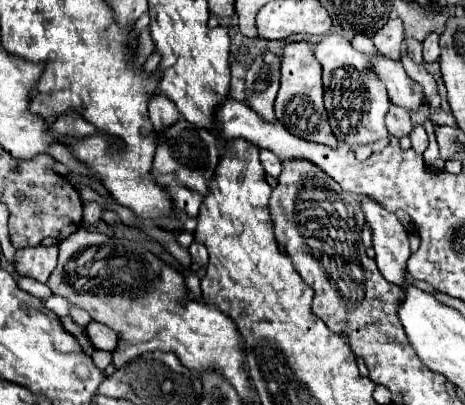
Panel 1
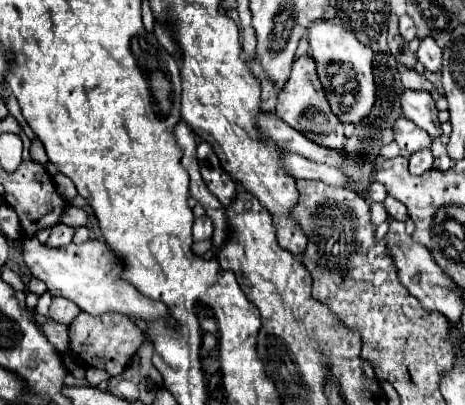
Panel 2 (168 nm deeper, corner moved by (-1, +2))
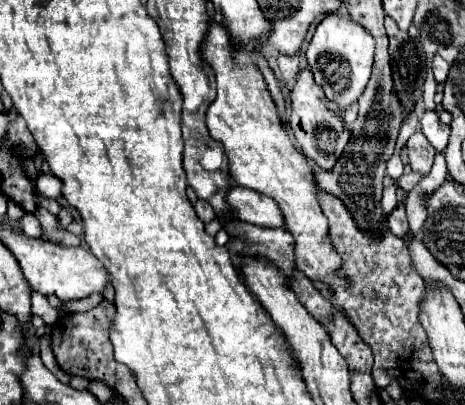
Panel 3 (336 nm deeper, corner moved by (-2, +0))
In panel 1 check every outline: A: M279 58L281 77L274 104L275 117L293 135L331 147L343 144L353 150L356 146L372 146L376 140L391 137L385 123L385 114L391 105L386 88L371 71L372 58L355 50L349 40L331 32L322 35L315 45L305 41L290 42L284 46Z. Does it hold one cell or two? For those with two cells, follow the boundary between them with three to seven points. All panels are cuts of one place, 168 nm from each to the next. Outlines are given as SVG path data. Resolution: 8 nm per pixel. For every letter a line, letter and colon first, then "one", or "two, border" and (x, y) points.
A: two, border (314, 45), (312, 51), (321, 67), (322, 99), (327, 122), (330, 131), (340, 143)

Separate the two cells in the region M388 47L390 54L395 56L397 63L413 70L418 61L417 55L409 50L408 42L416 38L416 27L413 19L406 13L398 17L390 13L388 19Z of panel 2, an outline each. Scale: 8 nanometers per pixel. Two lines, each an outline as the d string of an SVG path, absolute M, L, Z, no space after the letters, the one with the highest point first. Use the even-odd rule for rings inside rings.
M390 13L388 19L388 47L390 54L395 56L397 63L403 64L405 68L413 70L416 67L416 61L418 61L417 55L409 50L407 46L408 42L401 37L401 33L398 28L398 16L394 13Z
M404 13L401 17L398 17L398 28L401 33L401 37L407 42L416 38L415 23L413 23L413 19L406 13Z

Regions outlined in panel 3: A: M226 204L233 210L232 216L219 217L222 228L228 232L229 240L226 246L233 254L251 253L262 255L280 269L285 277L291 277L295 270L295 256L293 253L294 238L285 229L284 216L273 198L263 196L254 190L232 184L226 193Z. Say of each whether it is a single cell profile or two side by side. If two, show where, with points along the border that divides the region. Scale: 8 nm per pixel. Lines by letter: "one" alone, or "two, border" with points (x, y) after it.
A: two, border (232, 216), (241, 221), (255, 223), (263, 227), (284, 227)

